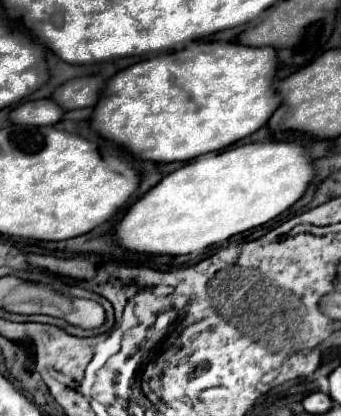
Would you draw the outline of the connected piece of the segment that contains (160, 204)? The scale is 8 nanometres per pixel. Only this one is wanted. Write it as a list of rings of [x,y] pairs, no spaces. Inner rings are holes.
[[[263,141],[233,147],[209,157],[197,157],[195,161],[179,167],[163,177],[153,189],[149,189],[139,201],[135,201],[123,219],[115,227],[113,239],[129,251],[147,255],[189,255],[201,251],[213,243],[225,241],[237,233],[259,227],[303,197],[307,185],[315,175],[315,167],[301,141]]]

